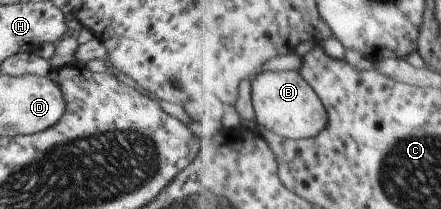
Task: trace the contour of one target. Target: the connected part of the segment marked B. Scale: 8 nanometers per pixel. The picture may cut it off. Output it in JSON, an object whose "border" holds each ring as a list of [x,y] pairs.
{"border":[[[262,72],[252,81],[252,102],[258,126],[295,140],[319,136],[330,126],[330,112],[302,72]]]}

